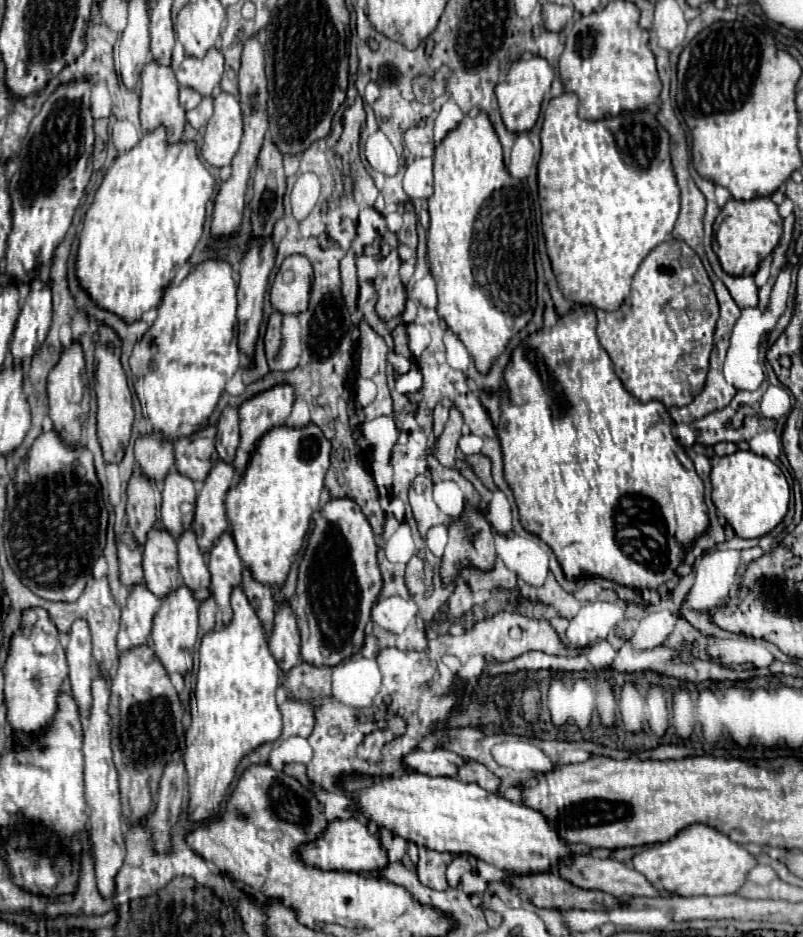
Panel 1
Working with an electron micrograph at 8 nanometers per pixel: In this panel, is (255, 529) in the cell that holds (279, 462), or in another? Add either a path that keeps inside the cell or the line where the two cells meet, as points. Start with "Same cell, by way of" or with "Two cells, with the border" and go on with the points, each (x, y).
Same cell, by way of (276, 490), (268, 522)

